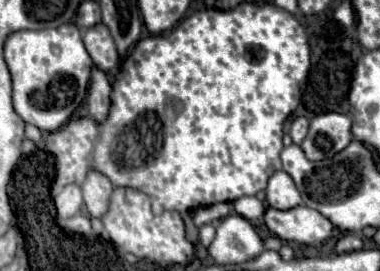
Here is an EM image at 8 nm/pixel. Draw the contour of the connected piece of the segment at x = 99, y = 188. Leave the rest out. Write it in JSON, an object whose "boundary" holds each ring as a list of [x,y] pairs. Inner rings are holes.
{"boundary":[[[89,171],[81,191],[83,191],[83,201],[89,217],[101,219],[109,209],[109,199],[113,193],[113,185],[109,183],[109,179],[105,179],[97,171]]]}

